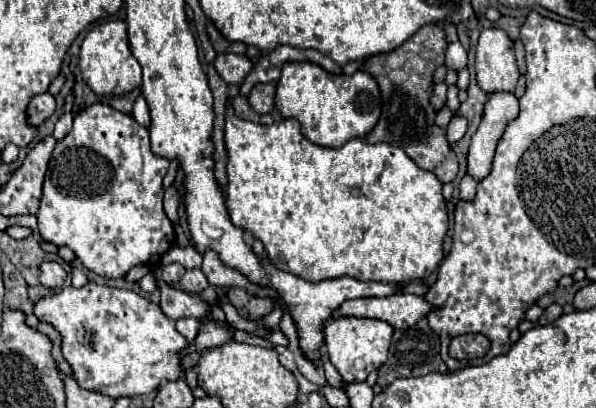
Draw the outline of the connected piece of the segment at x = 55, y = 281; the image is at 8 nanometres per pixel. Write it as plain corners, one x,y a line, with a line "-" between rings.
43,262
39,268
39,282
51,290
61,288
65,282
65,276
67,276
65,270
57,262

